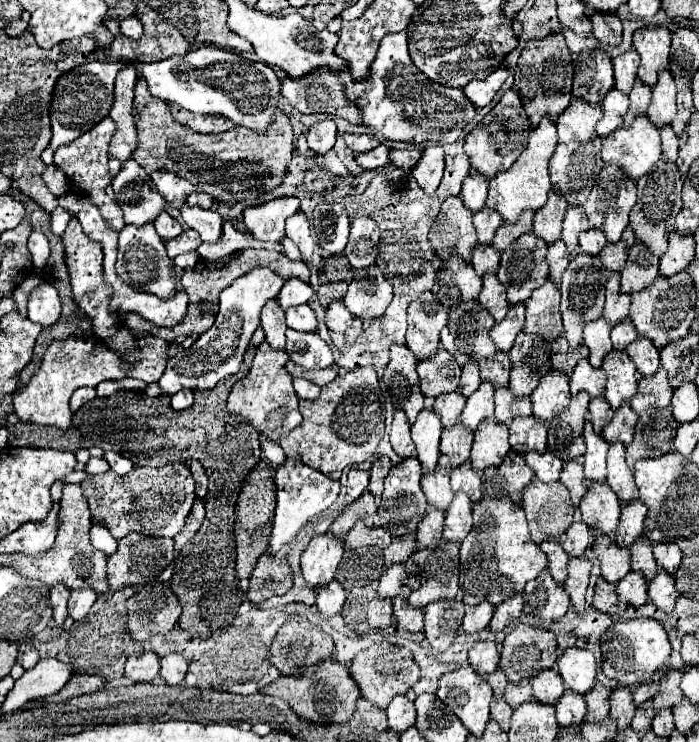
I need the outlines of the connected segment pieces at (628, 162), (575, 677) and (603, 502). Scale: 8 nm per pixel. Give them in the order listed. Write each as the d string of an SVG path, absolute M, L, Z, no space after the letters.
M639 115L639 117L635 117L635 121L629 127L623 125L603 139L601 155L603 155L605 163L615 163L615 165L623 167L631 179L639 179L661 159L659 129L655 123L649 121L649 117Z
M577 647L563 649L557 657L557 669L565 681L565 687L581 695L585 695L595 685L597 665L593 653L587 649L577 649Z
M607 481L591 483L579 503L579 509L583 521L599 533L613 533L619 525L619 499Z

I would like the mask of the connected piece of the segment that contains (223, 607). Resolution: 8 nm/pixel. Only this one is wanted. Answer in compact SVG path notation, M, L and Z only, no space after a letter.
M251 343L247 347L247 353L243 355L243 365L239 373L225 377L215 385L215 389L209 391L195 391L195 401L189 409L185 411L173 411L171 405L167 403L167 397L147 397L143 391L119 391L113 397L95 397L87 405L83 405L77 413L71 417L71 425L67 431L59 427L49 427L49 425L35 425L35 423L25 423L17 421L15 425L7 423L9 429L9 445L11 447L47 447L47 449L57 449L57 451L77 451L77 449L89 449L89 447L99 447L103 451L117 451L133 465L147 465L147 467L159 467L171 461L179 459L189 459L197 457L201 465L205 467L209 475L209 493L205 497L205 521L199 527L199 531L193 535L193 539L181 549L179 559L175 561L175 575L171 579L171 587L175 589L175 595L179 597L179 603L183 607L179 627L185 631L197 633L201 639L209 639L213 631L227 627L233 623L237 617L237 609L243 603L243 591L239 587L239 579L235 577L235 529L233 529L233 511L235 503L243 485L245 475L255 467L255 463L261 457L261 447L259 447L259 433L251 423L245 419L231 415L227 411L227 395L231 387L243 379L249 373L251 361L255 355L255 345Z

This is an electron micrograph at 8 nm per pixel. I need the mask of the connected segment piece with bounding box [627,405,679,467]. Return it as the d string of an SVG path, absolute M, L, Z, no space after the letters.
M671 405L667 409L647 409L639 415L635 427L635 439L627 445L627 465L635 465L635 461L643 457L657 457L671 449L671 441L677 431L677 421L671 413Z

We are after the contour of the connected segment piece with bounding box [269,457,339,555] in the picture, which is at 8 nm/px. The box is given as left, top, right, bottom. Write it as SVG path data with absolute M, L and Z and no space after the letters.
M299 457L285 459L285 463L277 467L275 485L277 485L277 509L275 509L273 533L269 541L271 555L277 555L277 551L281 551L283 545L291 543L295 535L309 523L309 519L323 513L339 495L339 481L319 473L317 469L307 467Z

